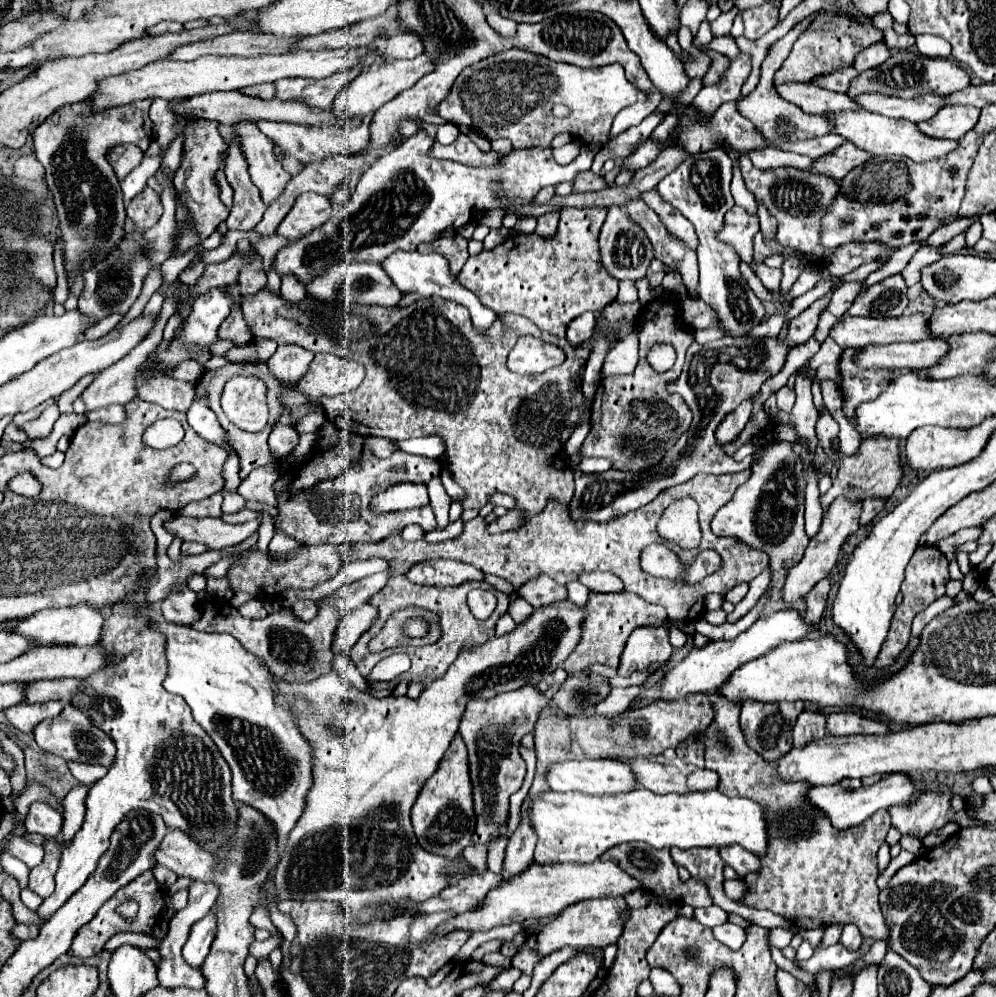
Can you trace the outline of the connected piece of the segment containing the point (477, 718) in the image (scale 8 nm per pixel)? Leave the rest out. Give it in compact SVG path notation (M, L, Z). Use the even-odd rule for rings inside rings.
M526 684L524 688L504 692L490 700L472 700L460 722L460 734L468 746L470 756L470 776L474 786L474 810L476 810L476 832L472 842L488 844L498 836L498 826L508 816L508 798L514 794L526 776L526 764L520 756L518 742L522 736L530 734L542 714L550 704L550 698L536 686Z

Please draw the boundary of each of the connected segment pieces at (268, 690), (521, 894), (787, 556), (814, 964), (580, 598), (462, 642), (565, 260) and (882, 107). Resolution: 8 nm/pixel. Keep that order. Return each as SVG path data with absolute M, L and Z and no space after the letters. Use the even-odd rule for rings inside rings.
M156 622L154 628L166 636L166 656L168 656L168 676L164 688L172 694L178 694L190 706L194 720L212 736L220 748L224 760L232 770L232 790L234 800L256 808L274 828L278 844L286 844L288 834L296 826L296 820L302 816L306 806L306 796L314 784L312 776L312 744L302 736L298 720L294 718L292 706L280 704L276 700L276 684L282 682L276 678L270 668L258 656L248 654L242 644L230 634L210 634L198 632L190 626L180 626L172 622Z
M596 860L592 864L532 864L524 874L514 880L502 882L496 890L492 890L482 908L468 914L458 914L448 924L438 928L438 934L444 934L452 928L470 928L472 932L484 932L498 924L522 924L528 918L544 918L554 916L568 904L588 900L588 898L608 898L608 896L624 896L642 888L642 882L634 876L628 876L618 864Z
M778 442L770 446L762 454L760 462L752 466L752 476L748 478L748 482L734 492L732 500L724 504L711 521L711 530L716 536L736 536L752 548L764 550L770 556L772 582L776 584L776 588L770 602L766 602L762 616L768 616L768 612L778 612L780 608L800 608L800 612L806 612L804 600L798 600L796 604L780 604L780 588L786 576L784 568L794 566L808 546L808 536L804 530L806 480L802 478L802 460L798 452L792 450L794 444L790 442Z
M864 938L864 940L862 940L862 946L860 946L858 950L854 950L854 952L850 952L850 954L840 954L840 944L834 944L834 946L826 948L826 950L822 950L822 952L814 952L814 956L812 956L810 960L804 960L804 962L794 960L794 964L796 964L796 966L802 966L802 968L804 968L806 972L810 972L810 974L822 972L824 968L826 968L826 970L852 968L854 962L856 962L858 958L862 958L862 956L870 950L872 944L874 944L872 938Z
M578 580L576 582L568 582L566 590L568 590L568 600L574 602L576 606L582 606L584 600L588 598L588 588L584 588L584 584L580 584Z
M396 574L396 576L392 576L392 578L388 580L386 586L384 586L376 596L372 596L372 600L370 600L370 604L378 606L378 620L376 620L376 624L374 624L368 632L364 632L364 634L360 636L360 640L358 640L358 644L354 644L352 650L350 650L350 658L352 658L354 666L360 670L362 676L370 674L370 670L372 670L382 658L386 658L386 656L390 656L390 654L406 652L406 654L410 656L410 660L412 660L412 668L410 668L406 674L398 676L396 680L404 680L404 676L410 678L410 680L428 680L428 682L432 682L432 680L436 680L436 678L442 678L444 672L448 670L448 666L456 660L460 648L464 648L464 646L468 646L468 644L482 644L484 640L492 640L496 620L508 610L508 596L504 596L502 592L496 592L496 590L494 590L492 586L488 586L486 582L464 582L464 584L460 584L460 586L452 587L418 586L418 584L412 584L404 574ZM472 588L494 590L494 594L496 594L496 598L498 598L498 604L496 604L496 610L492 612L492 616L490 616L488 620L476 620L476 618L472 616L472 612L470 612L470 608L468 608L468 604L466 604L466 594L468 594ZM408 606L424 606L424 609L436 613L438 620L440 620L440 630L442 630L440 640L434 642L434 644L430 644L430 646L406 646L406 648L392 648L392 650L384 650L384 652L380 652L380 654L372 654L372 652L368 650L370 638L376 636L376 634L382 630L384 622L386 622L394 612L404 610L404 608L408 608Z
M606 206L562 208L554 236L544 238L536 232L524 236L510 234L494 250L482 250L478 256L470 256L458 280L496 314L524 316L540 330L564 338L572 318L589 309L602 310L618 294L619 280L606 272L596 248L606 214Z
M864 94L858 104L862 104L864 110L890 116L890 118L906 118L912 122L922 122L932 118L944 104L948 96L936 96L936 94L924 94L912 100L900 100L890 96L876 96L876 94Z

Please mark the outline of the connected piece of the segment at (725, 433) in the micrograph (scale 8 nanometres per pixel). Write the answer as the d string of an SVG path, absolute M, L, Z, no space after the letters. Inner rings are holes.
M760 392L754 394L752 398L746 398L732 414L728 414L728 416L720 422L720 426L716 428L716 438L718 438L720 444L724 444L724 442L728 442L728 440L734 440L734 438L744 430L744 424L748 422L750 412L752 412L754 404L758 402L758 398L760 398Z

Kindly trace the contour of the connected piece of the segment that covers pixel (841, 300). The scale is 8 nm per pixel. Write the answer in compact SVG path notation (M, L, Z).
M858 282L844 284L842 288L838 288L838 290L834 292L830 304L828 305L828 310L830 310L832 314L836 314L838 318L844 316L855 300L858 290L860 290L860 284L858 284Z

